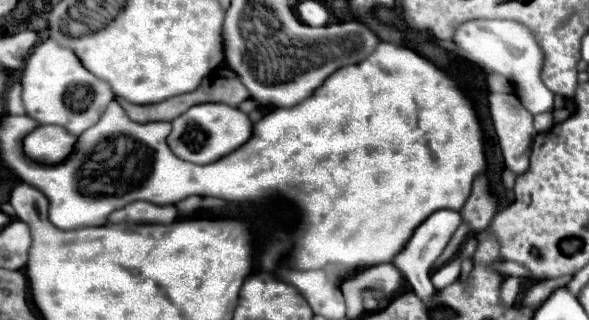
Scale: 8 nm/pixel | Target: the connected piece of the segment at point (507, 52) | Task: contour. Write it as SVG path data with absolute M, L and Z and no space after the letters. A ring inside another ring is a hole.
M468 20L456 26L454 44L460 58L494 70L514 84L516 96L528 112L552 112L554 110L554 94L542 84L540 72L544 64L544 54L532 32L516 32L520 22L514 20Z

